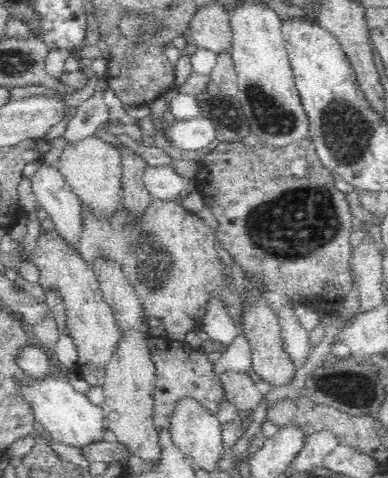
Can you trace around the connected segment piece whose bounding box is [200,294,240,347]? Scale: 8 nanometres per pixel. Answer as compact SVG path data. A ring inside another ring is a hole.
M213 294L208 296L208 304L206 304L206 312L200 329L206 332L210 339L225 347L240 335L240 329L230 318L222 301L220 296L218 298Z

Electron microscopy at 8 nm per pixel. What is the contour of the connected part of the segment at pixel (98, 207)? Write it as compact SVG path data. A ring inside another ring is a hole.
M92 135L67 144L60 154L56 166L84 207L90 207L94 213L110 215L122 202L122 169L120 164L122 164L120 151L110 143Z

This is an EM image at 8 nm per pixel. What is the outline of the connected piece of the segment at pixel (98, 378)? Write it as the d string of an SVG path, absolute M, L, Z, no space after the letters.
M58 231L46 232L38 238L31 264L38 269L38 282L46 290L58 290L65 306L68 334L77 348L78 358L75 370L91 386L103 384L105 366L110 362L116 342L121 338L113 316L112 308L103 299L94 264L80 257L80 250L70 247L68 240Z

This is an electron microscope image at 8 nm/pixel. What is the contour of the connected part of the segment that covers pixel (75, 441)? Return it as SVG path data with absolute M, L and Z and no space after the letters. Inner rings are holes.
M49 377L43 379L29 379L29 387L22 389L22 394L33 406L35 419L39 426L46 429L54 442L68 444L77 449L102 441L106 434L107 423L102 407L90 402L90 399L80 392L77 392L68 378Z

